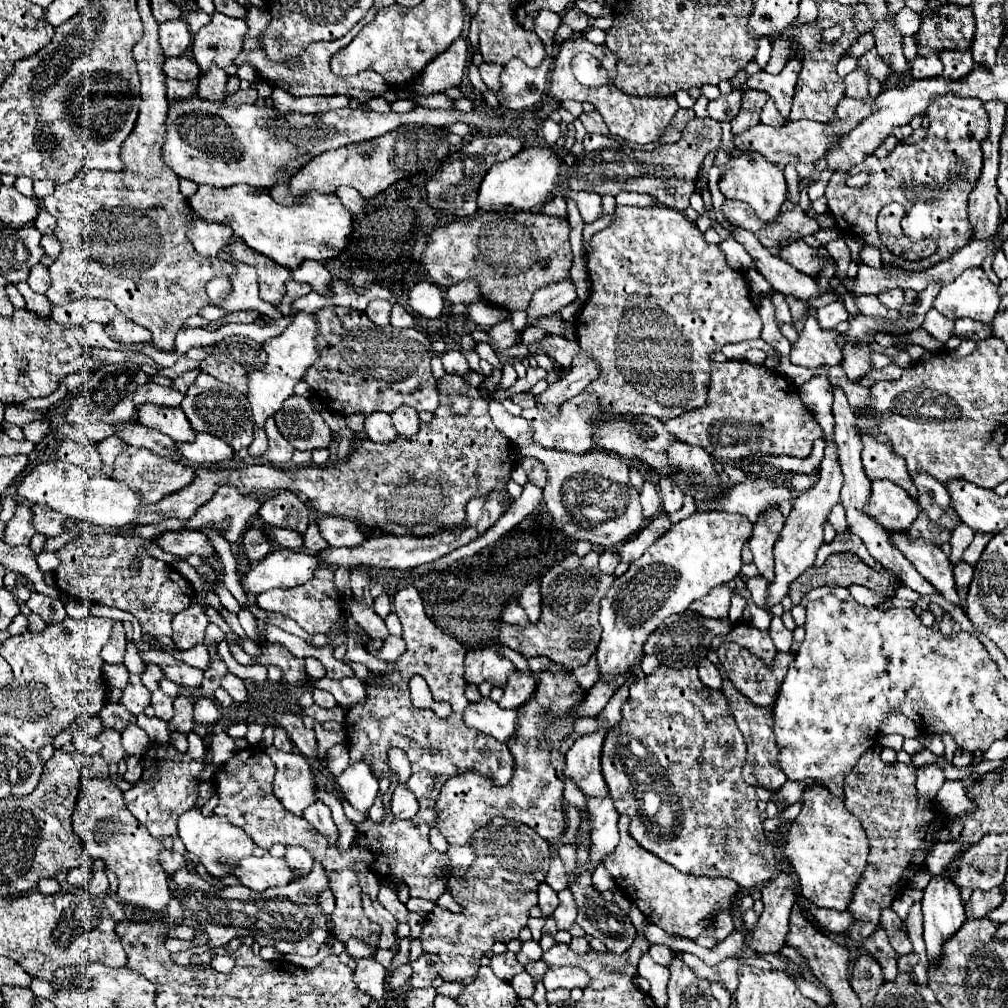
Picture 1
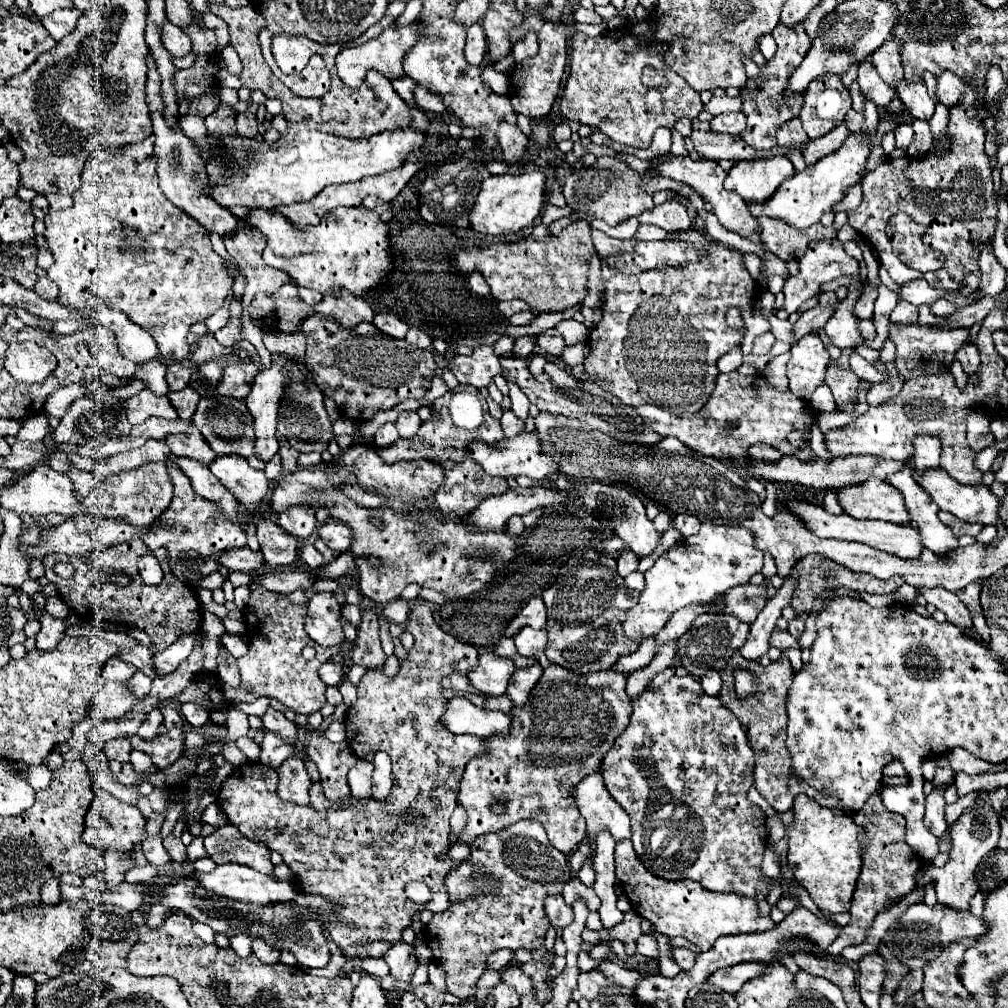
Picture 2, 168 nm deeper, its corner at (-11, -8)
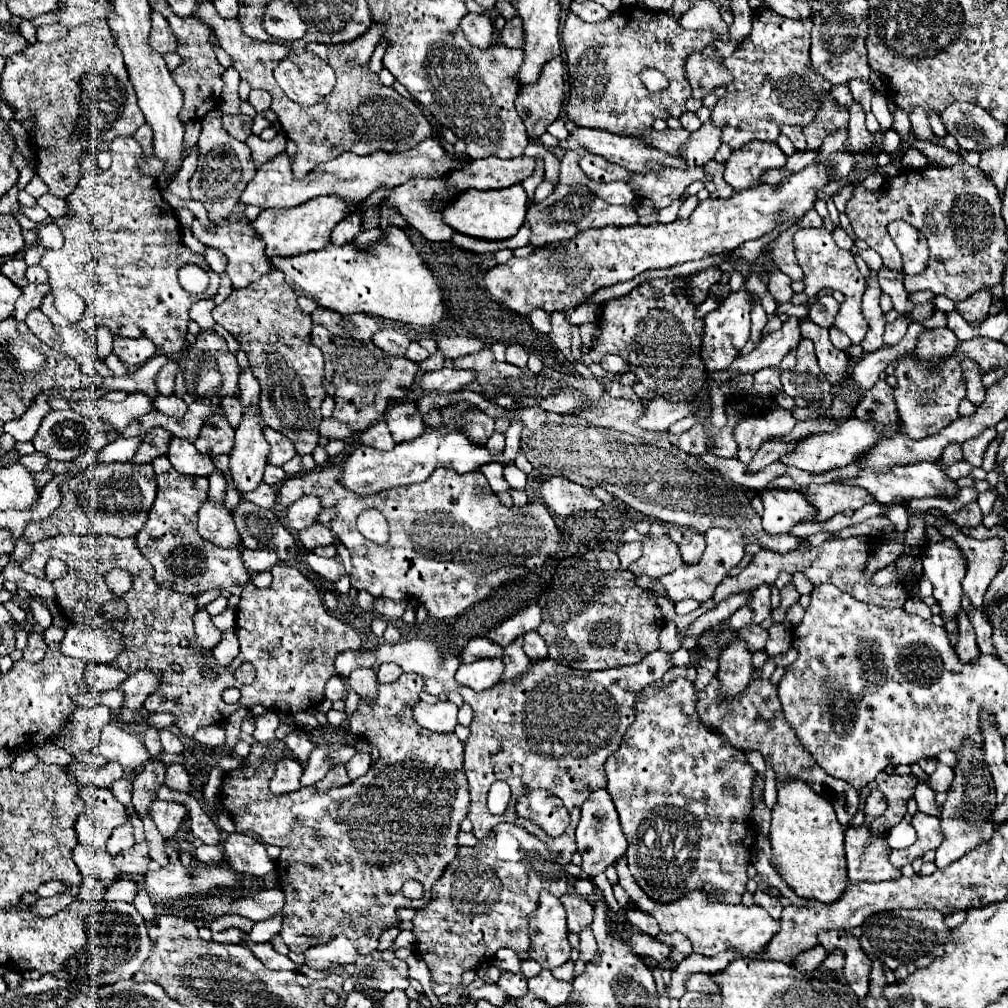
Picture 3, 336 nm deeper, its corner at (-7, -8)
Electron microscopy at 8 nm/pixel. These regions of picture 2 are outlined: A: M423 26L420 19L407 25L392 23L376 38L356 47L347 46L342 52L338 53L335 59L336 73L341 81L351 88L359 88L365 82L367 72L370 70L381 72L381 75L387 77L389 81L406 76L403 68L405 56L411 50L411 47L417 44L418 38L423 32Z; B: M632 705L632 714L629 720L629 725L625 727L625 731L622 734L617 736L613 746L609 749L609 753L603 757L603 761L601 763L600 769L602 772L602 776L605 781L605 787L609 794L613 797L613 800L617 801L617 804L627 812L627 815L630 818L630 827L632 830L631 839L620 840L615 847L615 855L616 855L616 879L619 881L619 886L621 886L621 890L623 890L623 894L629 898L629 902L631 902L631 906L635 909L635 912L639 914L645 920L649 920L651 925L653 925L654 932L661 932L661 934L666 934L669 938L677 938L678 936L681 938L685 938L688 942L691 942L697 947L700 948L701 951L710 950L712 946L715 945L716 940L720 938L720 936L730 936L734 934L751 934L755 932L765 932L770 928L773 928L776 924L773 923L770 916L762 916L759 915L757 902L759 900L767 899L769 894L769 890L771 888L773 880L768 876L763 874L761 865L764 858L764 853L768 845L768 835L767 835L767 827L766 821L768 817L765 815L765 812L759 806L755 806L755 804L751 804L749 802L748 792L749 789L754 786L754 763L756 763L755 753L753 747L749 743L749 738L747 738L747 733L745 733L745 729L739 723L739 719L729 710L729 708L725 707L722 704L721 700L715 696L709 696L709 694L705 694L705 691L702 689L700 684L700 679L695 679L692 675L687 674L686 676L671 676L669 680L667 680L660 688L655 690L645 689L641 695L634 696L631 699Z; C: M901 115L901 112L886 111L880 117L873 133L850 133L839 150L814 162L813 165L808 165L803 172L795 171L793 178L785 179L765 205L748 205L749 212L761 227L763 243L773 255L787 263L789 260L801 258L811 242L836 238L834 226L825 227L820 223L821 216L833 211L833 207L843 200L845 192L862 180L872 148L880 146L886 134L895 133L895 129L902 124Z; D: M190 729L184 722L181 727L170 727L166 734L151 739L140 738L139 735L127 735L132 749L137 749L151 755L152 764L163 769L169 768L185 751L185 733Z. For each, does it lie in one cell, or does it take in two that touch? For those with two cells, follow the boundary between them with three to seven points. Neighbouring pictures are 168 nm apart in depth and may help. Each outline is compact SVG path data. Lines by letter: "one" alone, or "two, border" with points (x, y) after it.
A: one
B: two, border (631, 839), (640, 861), (659, 877), (693, 879), (711, 891), (733, 891), (758, 900)
C: two, border (756, 218), (761, 215), (769, 215), (787, 221), (797, 228), (819, 223)
D: one

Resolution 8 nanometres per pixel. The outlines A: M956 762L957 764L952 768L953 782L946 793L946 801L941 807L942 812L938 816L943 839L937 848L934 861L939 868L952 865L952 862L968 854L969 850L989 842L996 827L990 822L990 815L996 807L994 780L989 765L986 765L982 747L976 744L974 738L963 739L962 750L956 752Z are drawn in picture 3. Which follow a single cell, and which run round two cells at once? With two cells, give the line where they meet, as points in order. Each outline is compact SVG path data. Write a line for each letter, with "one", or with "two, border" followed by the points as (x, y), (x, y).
A: one

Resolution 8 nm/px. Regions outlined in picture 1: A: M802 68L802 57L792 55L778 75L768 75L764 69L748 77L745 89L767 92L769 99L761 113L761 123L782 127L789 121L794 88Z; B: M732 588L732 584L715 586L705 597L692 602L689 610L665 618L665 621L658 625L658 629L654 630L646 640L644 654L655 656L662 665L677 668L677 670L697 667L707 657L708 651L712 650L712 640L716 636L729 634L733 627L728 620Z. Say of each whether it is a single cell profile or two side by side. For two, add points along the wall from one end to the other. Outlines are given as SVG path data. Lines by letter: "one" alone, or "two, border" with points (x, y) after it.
A: two, border (769, 99), (772, 100), (779, 114), (786, 121)
B: two, border (689, 609), (702, 616), (727, 619)

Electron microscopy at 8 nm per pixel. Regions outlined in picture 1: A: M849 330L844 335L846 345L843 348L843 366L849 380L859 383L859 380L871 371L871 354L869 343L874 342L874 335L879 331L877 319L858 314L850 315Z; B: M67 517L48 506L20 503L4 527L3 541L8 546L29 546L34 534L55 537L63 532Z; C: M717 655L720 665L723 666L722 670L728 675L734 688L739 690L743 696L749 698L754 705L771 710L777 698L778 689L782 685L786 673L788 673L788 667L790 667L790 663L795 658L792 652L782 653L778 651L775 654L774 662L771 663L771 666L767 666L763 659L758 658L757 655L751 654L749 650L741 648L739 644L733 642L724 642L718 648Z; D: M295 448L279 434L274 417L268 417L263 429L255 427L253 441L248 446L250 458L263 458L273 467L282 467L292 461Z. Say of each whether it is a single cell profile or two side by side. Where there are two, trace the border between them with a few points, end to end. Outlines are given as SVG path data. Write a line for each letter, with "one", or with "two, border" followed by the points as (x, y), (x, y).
A: one
B: two, border (28, 504), (32, 514), (30, 521), (35, 533)
C: one
D: two, border (263, 428), (268, 442), (263, 455)

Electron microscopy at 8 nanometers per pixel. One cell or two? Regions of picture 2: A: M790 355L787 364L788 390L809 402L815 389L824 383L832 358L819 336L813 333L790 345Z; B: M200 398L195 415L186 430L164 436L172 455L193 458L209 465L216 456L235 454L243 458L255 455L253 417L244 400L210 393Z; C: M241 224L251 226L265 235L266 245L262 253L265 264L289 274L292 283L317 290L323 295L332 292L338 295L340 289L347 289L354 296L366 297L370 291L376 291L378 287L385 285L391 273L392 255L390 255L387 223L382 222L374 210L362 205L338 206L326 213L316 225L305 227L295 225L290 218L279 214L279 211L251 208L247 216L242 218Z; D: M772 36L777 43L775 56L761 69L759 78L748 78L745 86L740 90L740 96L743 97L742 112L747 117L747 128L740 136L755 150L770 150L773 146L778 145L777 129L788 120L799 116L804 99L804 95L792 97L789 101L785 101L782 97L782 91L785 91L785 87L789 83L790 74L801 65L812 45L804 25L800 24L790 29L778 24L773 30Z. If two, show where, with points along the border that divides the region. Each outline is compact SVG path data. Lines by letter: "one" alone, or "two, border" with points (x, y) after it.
A: one
B: two, border (192, 421), (203, 438), (216, 455)
C: one
D: one

